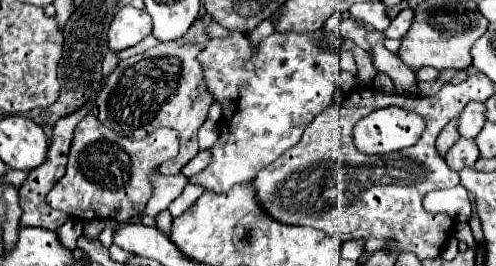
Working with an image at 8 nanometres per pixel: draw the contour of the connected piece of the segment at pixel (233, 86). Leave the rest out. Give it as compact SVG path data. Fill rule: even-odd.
M324 31L310 35L300 33L272 33L260 43L260 53L250 49L250 41L244 33L234 33L226 39L212 39L208 47L200 53L200 63L204 67L204 77L208 91L216 95L216 101L224 107L224 117L220 119L220 139L210 149L214 161L198 175L190 177L190 183L198 183L204 189L216 193L230 191L236 183L246 183L256 177L256 173L276 161L286 149L296 145L302 137L306 125L324 109L332 105L337 88L332 88L332 65L336 65L338 51L318 49L318 41L324 37Z

